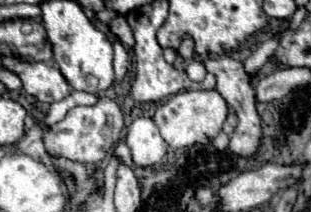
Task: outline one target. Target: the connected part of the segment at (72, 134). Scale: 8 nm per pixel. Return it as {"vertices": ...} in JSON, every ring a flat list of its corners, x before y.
{"vertices":[[99,97,95,105,77,105,69,109,63,121,51,125,49,131,43,133,43,145,51,157,65,157,71,161,93,165,109,155,111,145,119,139,123,127,125,123,119,105,107,97]]}

